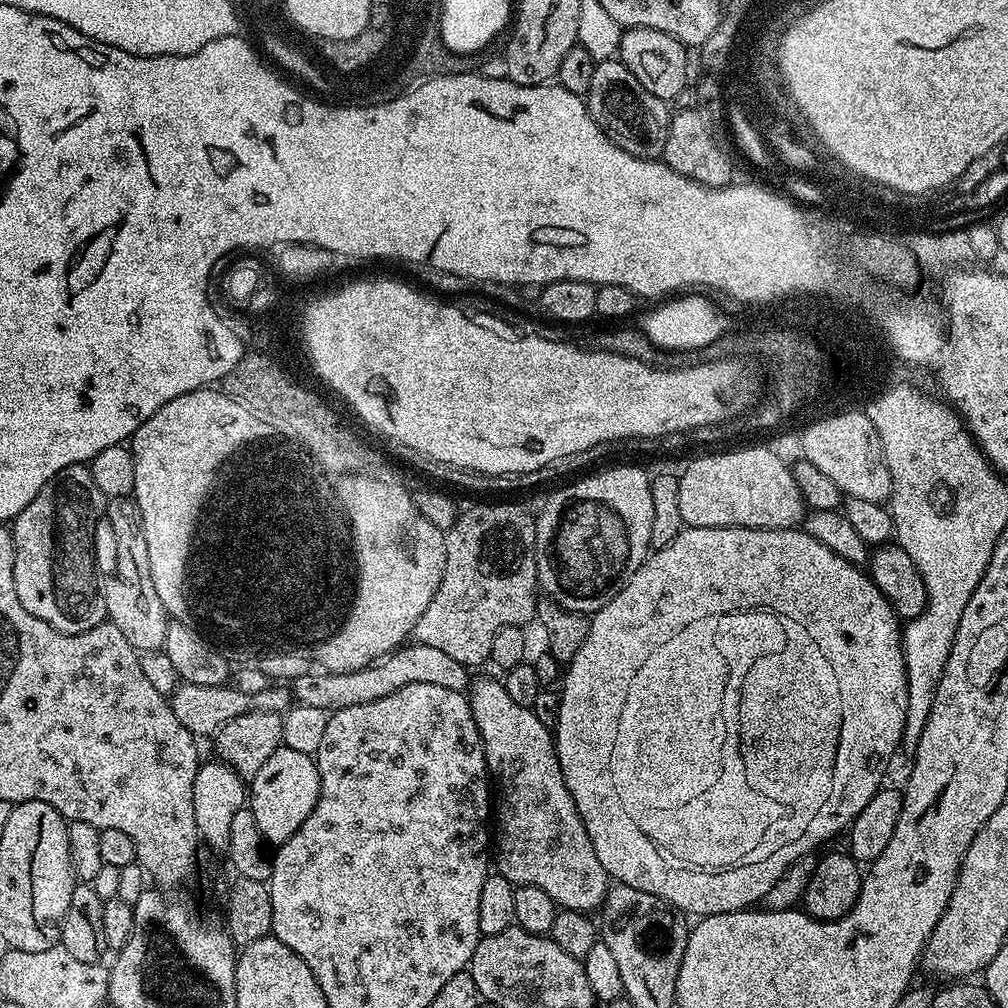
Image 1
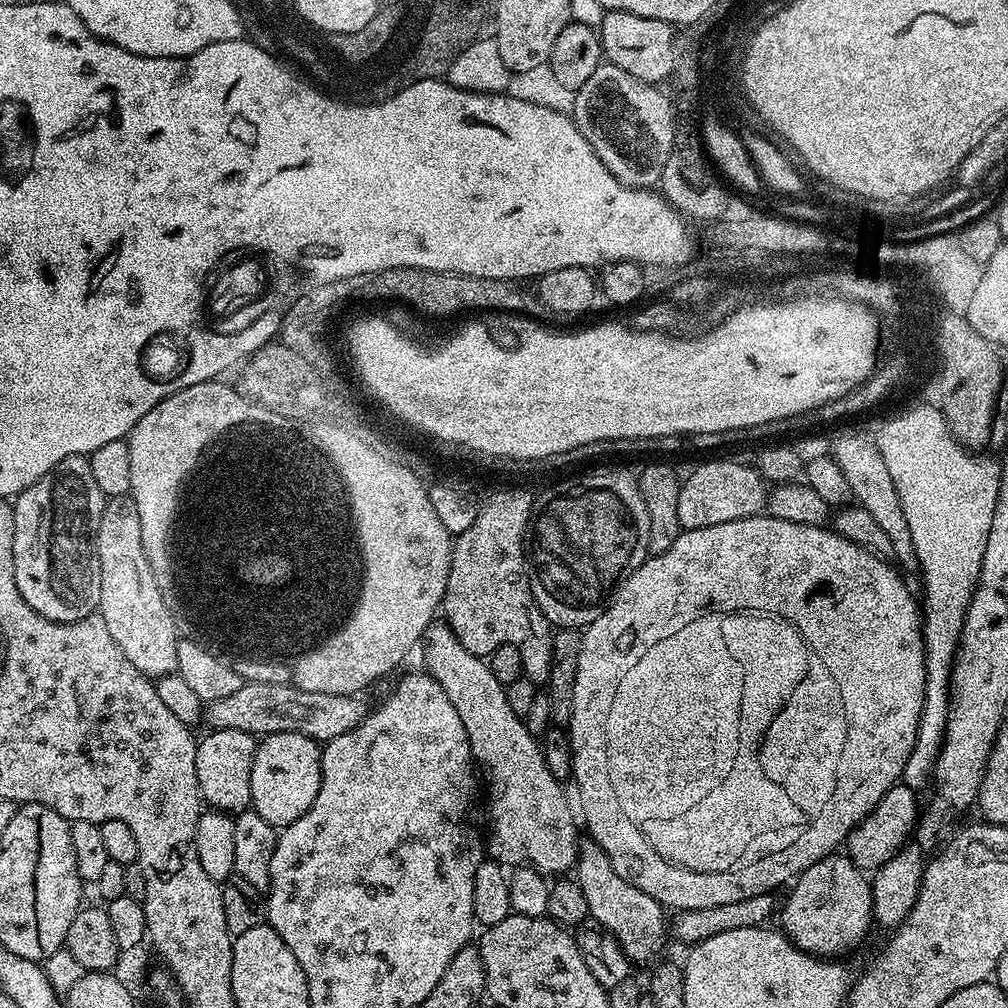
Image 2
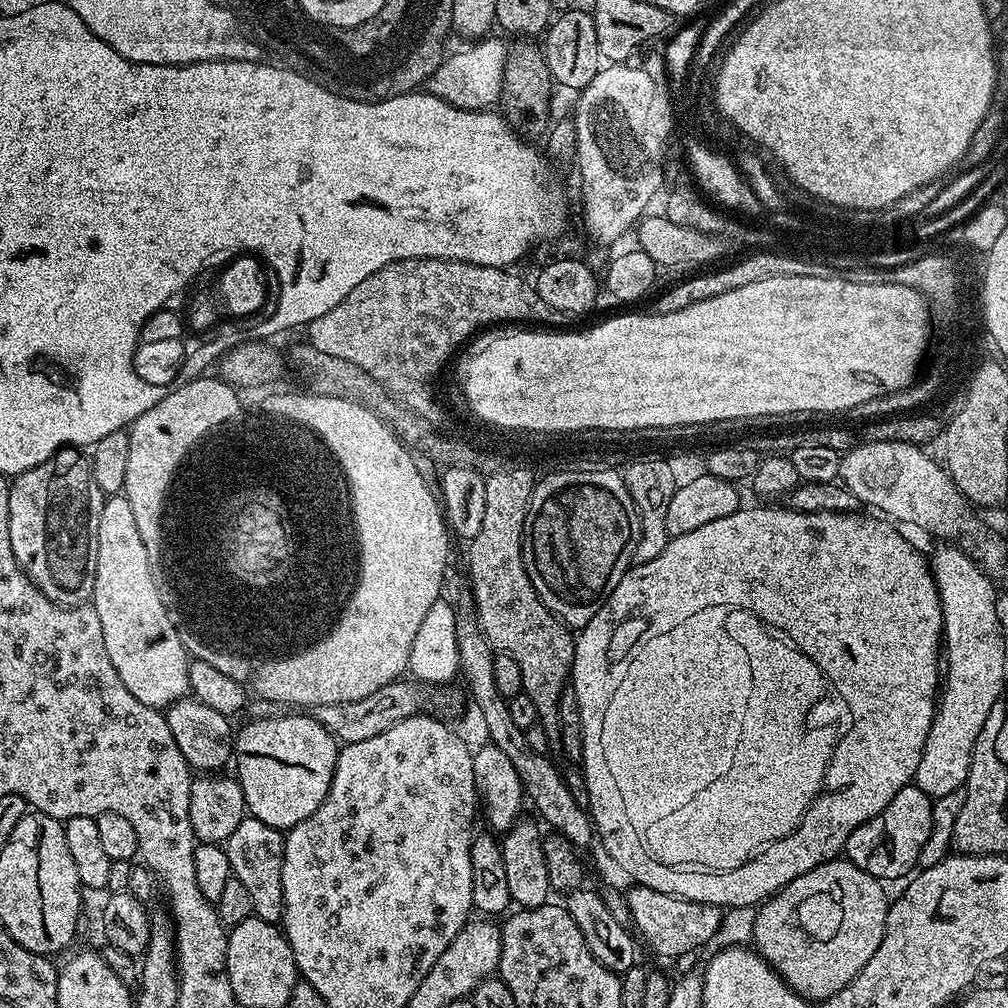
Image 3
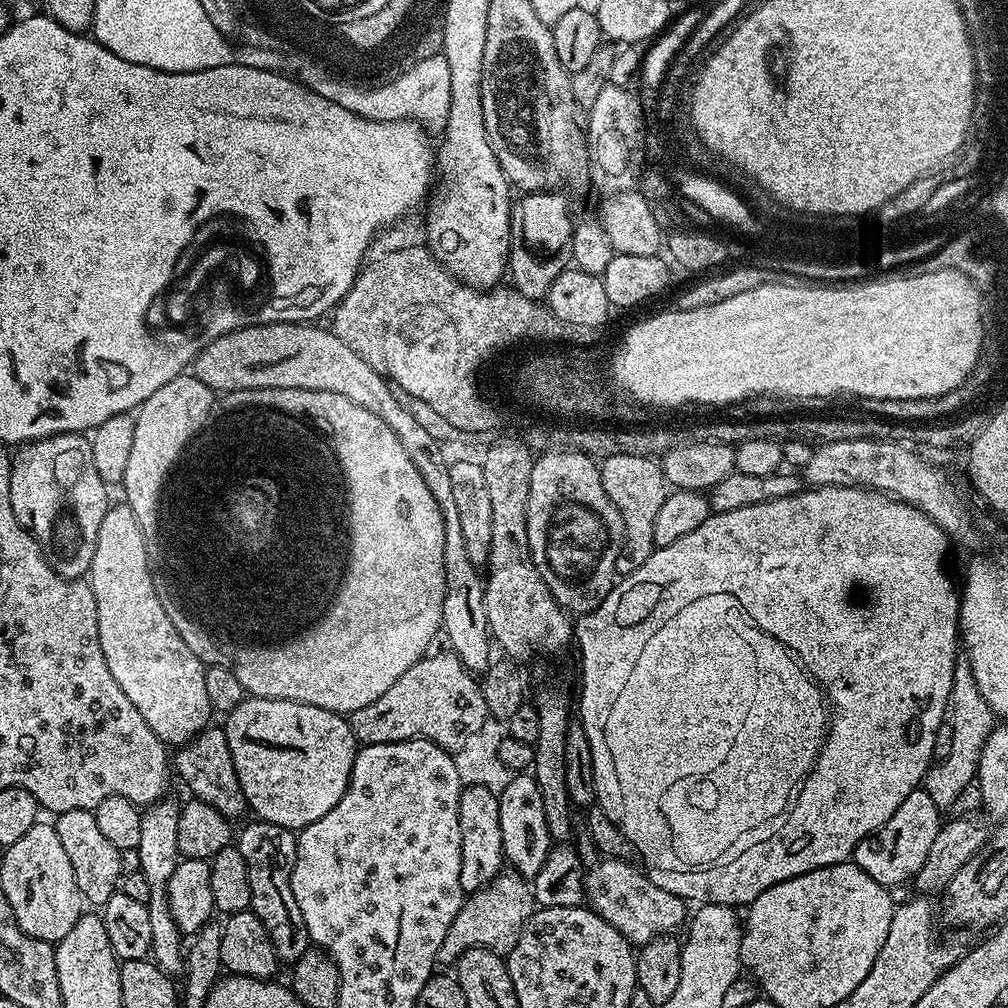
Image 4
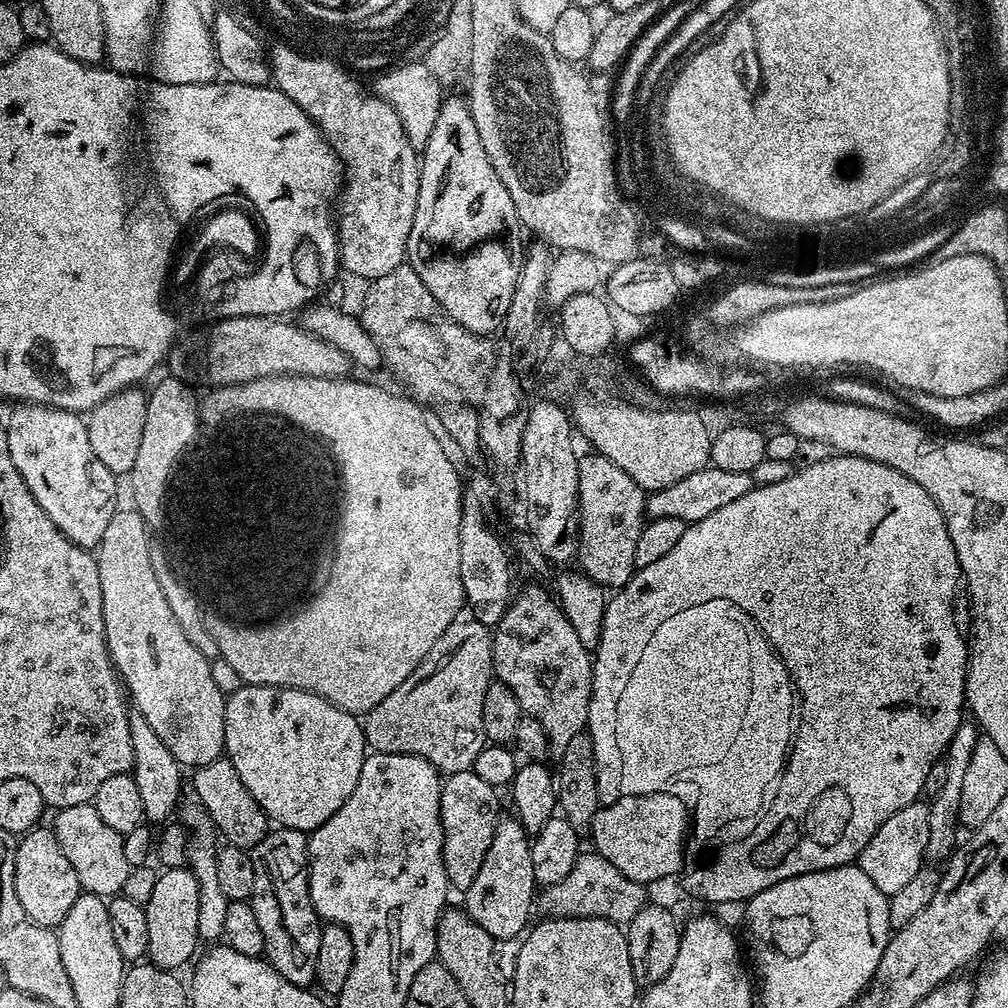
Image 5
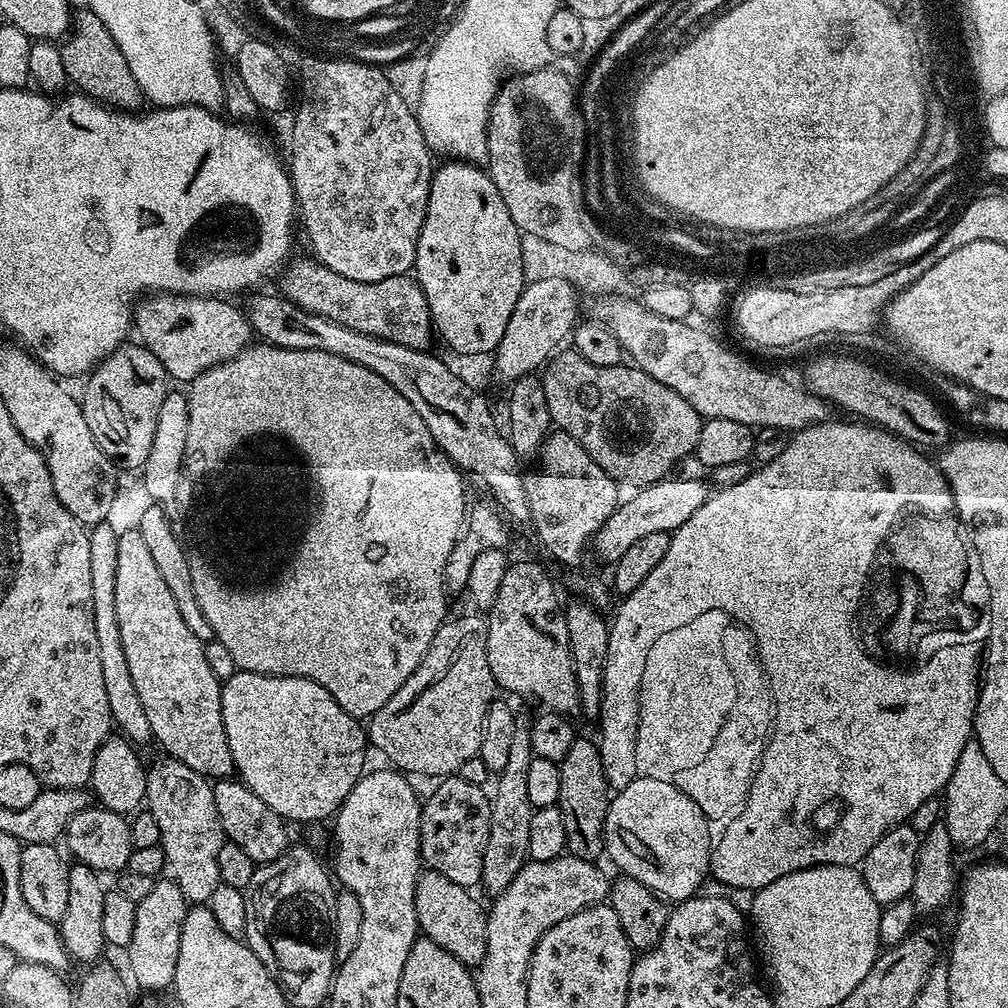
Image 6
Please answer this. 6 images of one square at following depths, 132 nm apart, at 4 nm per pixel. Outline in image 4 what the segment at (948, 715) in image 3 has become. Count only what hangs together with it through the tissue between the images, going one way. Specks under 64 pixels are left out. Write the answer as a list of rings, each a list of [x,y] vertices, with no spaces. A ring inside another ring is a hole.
[[[966,662],[957,663],[954,670],[950,728],[951,724],[952,741],[948,744],[948,753],[941,760],[939,757],[929,767],[922,785],[923,791],[928,792],[930,798],[934,798],[934,806],[938,806],[941,810],[948,810],[948,807],[967,790],[968,783],[971,785],[975,781],[984,743],[994,727],[994,713],[990,710],[986,698],[982,698],[982,690],[978,690],[978,682],[974,680],[974,674]]]

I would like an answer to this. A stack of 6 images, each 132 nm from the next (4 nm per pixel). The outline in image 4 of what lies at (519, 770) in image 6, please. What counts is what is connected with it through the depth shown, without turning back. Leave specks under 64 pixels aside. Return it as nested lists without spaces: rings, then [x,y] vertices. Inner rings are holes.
[[[501,870],[482,890],[471,893],[458,910],[442,946],[438,946],[437,965],[455,965],[461,954],[471,948],[488,948],[492,952],[507,954],[518,942],[520,931],[532,917],[538,905],[532,885],[523,876],[511,870]]]

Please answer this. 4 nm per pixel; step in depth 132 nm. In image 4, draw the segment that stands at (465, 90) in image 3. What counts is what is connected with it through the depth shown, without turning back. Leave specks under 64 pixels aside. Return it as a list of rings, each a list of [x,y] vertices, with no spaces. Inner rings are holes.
[[[434,55],[418,62],[389,83],[369,88],[349,87],[348,102],[354,114],[367,120],[414,120],[429,133],[443,133],[450,112],[450,66],[446,66],[444,55]]]

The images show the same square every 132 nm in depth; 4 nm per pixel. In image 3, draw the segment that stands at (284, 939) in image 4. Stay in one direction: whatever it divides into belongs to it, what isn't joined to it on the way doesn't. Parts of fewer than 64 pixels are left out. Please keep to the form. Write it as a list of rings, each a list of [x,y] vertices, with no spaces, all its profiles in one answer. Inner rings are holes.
[[[251,814],[238,822],[234,834],[223,845],[224,853],[232,867],[232,875],[250,893],[252,911],[258,918],[279,925],[284,918],[284,899],[282,898],[282,858],[284,857],[285,833],[274,826],[266,826]]]

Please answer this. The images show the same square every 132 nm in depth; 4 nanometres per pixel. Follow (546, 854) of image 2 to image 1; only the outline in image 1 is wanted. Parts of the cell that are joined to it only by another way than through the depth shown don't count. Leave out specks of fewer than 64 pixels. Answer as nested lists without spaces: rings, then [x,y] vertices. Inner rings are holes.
[[[473,679],[467,697],[480,731],[491,779],[500,780],[500,792],[504,795],[500,804],[500,829],[494,832],[495,871],[514,886],[536,884],[538,890],[546,890],[548,897],[556,901],[561,909],[573,907],[572,892],[588,892],[592,887],[603,889],[605,870],[594,854],[590,834],[578,814],[570,790],[564,784],[562,766],[556,757],[553,729],[538,722],[531,708],[511,701],[510,694],[506,694],[499,679]]]

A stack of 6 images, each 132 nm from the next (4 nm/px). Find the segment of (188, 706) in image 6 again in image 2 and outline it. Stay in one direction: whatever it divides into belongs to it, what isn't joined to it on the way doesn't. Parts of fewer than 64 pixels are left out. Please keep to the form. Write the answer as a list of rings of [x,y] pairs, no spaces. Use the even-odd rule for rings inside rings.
[[[131,495],[105,499],[96,531],[96,553],[102,570],[102,598],[98,614],[106,622],[106,630],[110,630],[110,638],[122,646],[140,672],[167,673],[170,658],[176,654],[176,623],[158,592],[158,582],[154,582],[146,550],[142,550],[142,522]]]

